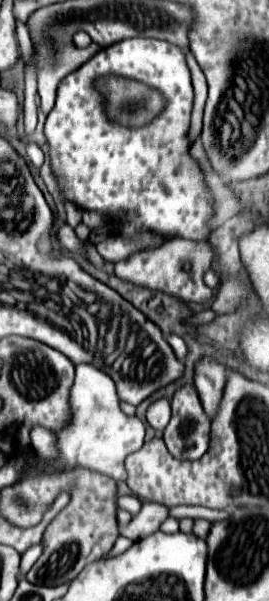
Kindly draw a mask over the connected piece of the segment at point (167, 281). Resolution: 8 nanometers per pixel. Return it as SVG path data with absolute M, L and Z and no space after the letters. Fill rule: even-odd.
M167 241L157 249L149 249L147 253L139 251L135 255L129 255L123 261L115 263L113 273L123 279L129 281L133 285L139 285L143 289L153 289L153 291L163 291L163 293L171 293L173 297L189 303L205 303L211 297L211 289L205 287L203 281L203 273L205 269L209 269L213 262L213 247L209 245L197 245L195 241ZM191 263L191 269L185 271L183 265Z

